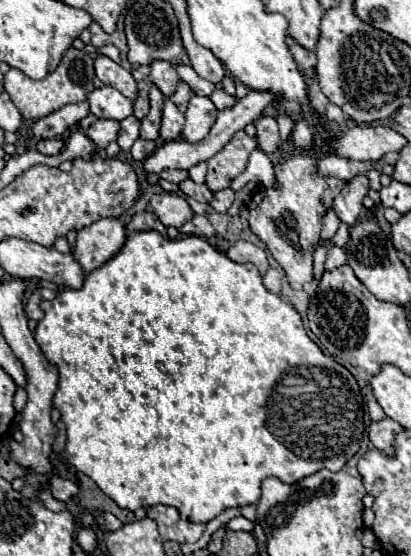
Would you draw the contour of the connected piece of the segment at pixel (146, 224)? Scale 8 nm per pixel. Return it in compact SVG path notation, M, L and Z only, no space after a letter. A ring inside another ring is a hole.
M145 211L145 213L137 213L133 215L133 219L127 223L127 229L129 231L159 231L163 237L167 237L167 229L165 225L157 219L157 215L153 215L151 211Z

